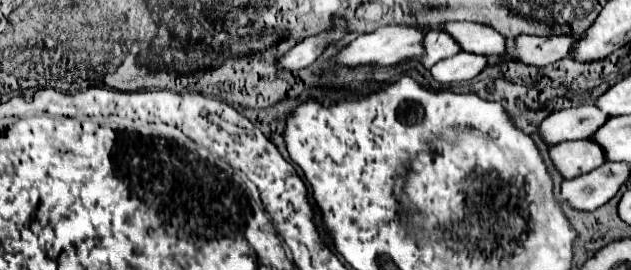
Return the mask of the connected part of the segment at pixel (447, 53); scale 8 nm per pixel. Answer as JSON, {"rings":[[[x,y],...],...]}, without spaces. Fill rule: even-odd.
{"rings":[[[427,33],[423,37],[423,55],[413,57],[417,63],[421,63],[425,69],[431,69],[437,61],[453,57],[459,53],[459,45],[455,45],[455,41],[451,41],[451,37],[447,37],[447,33]]]}

